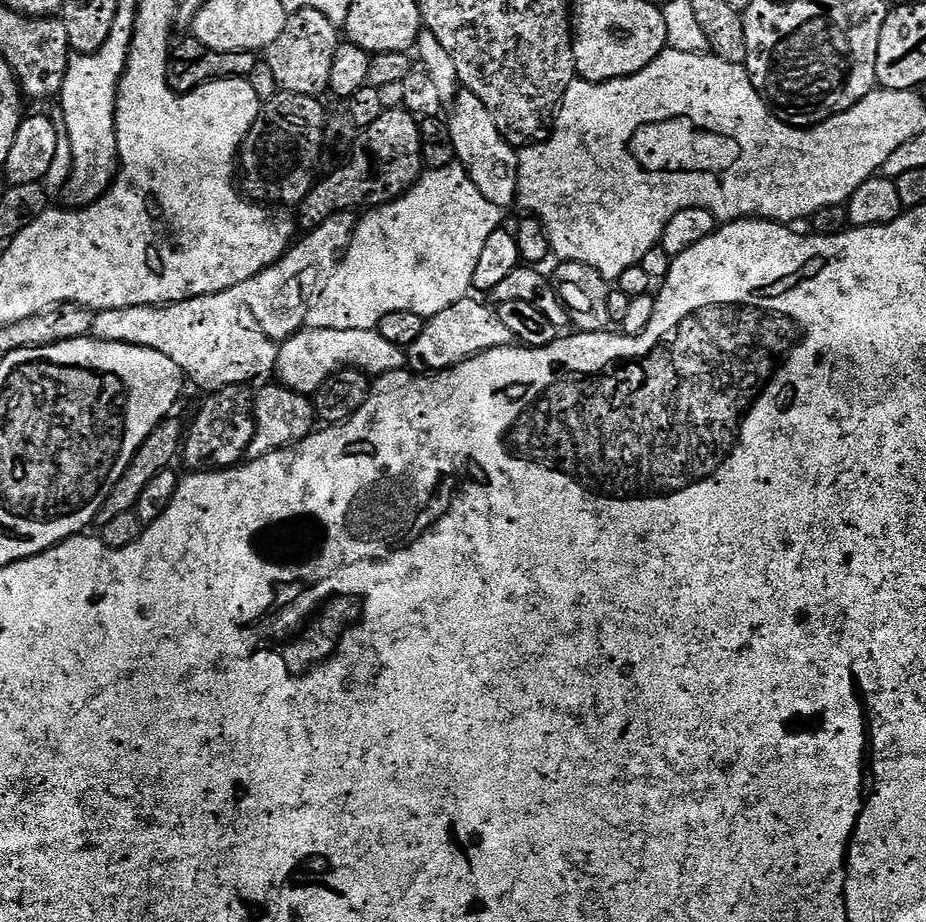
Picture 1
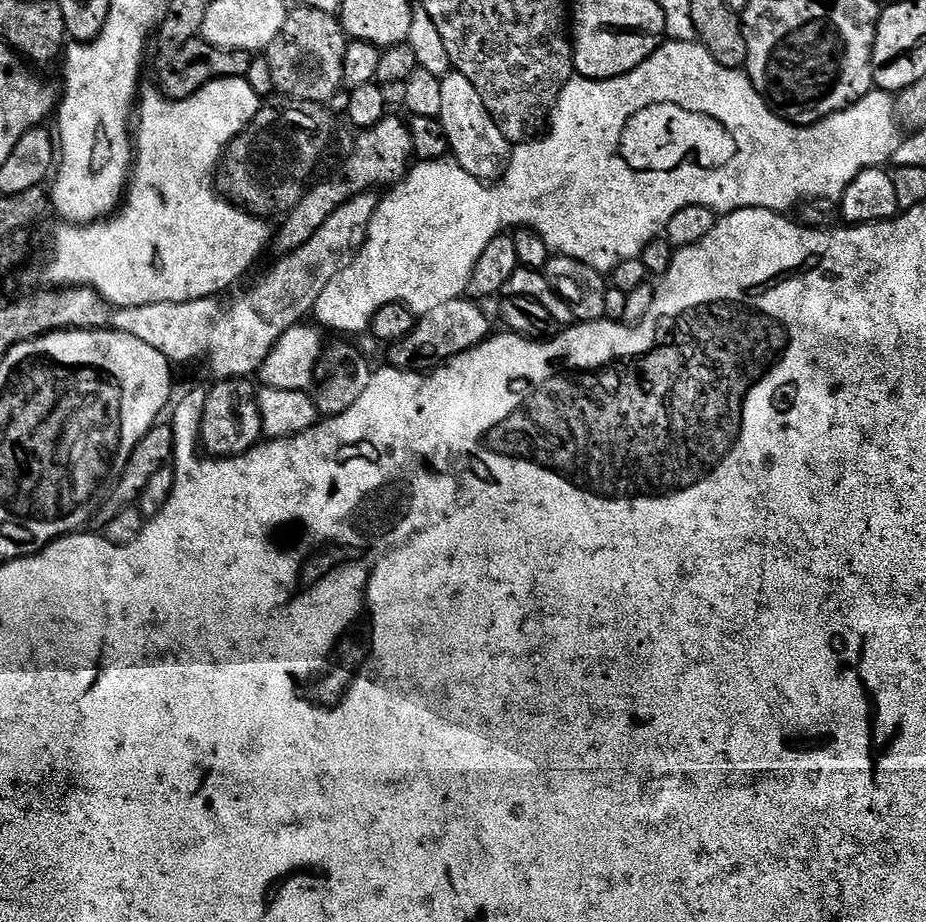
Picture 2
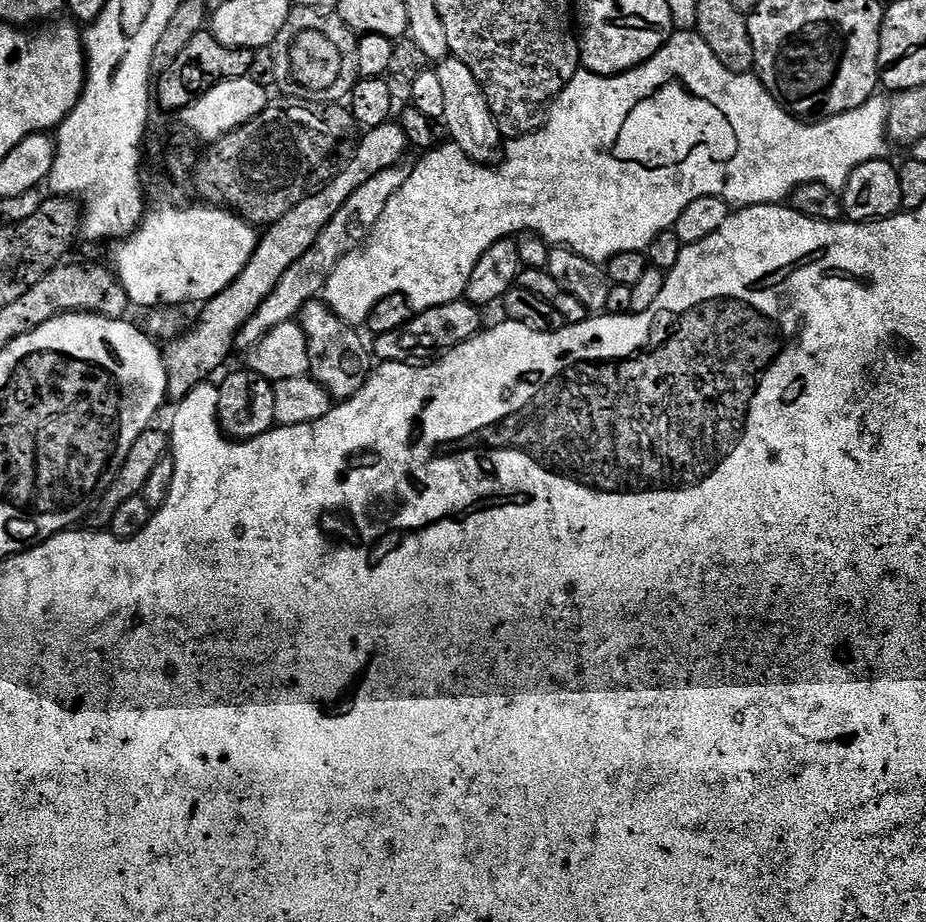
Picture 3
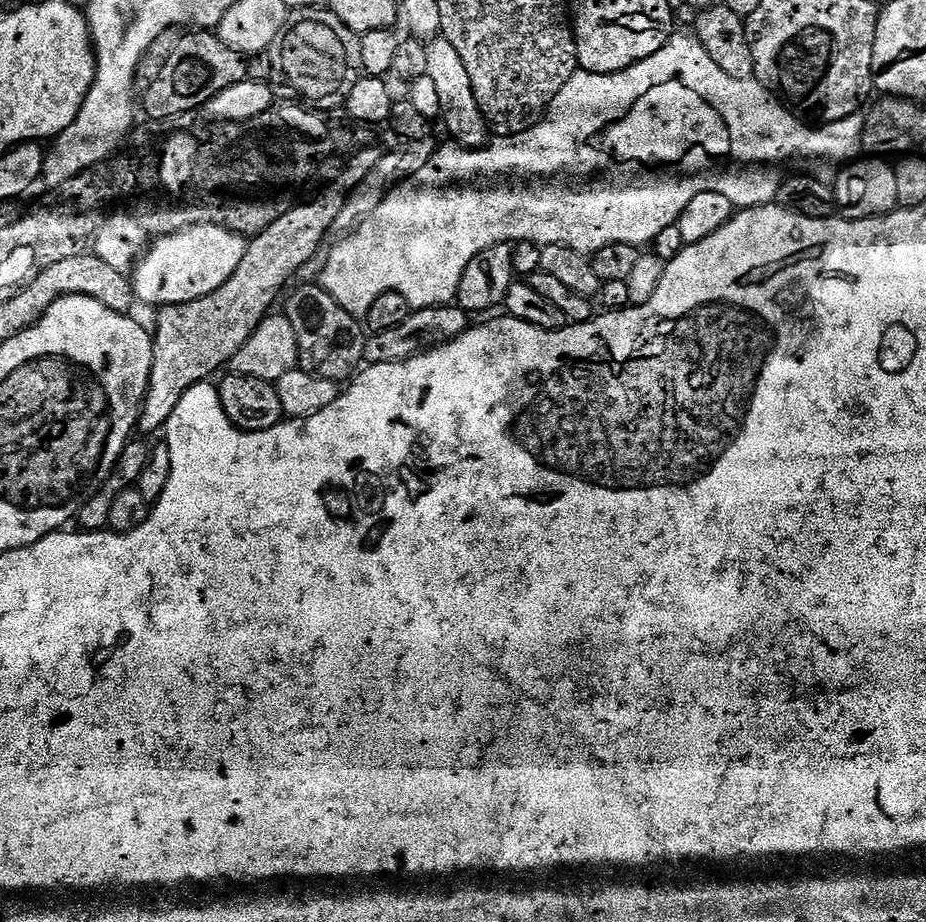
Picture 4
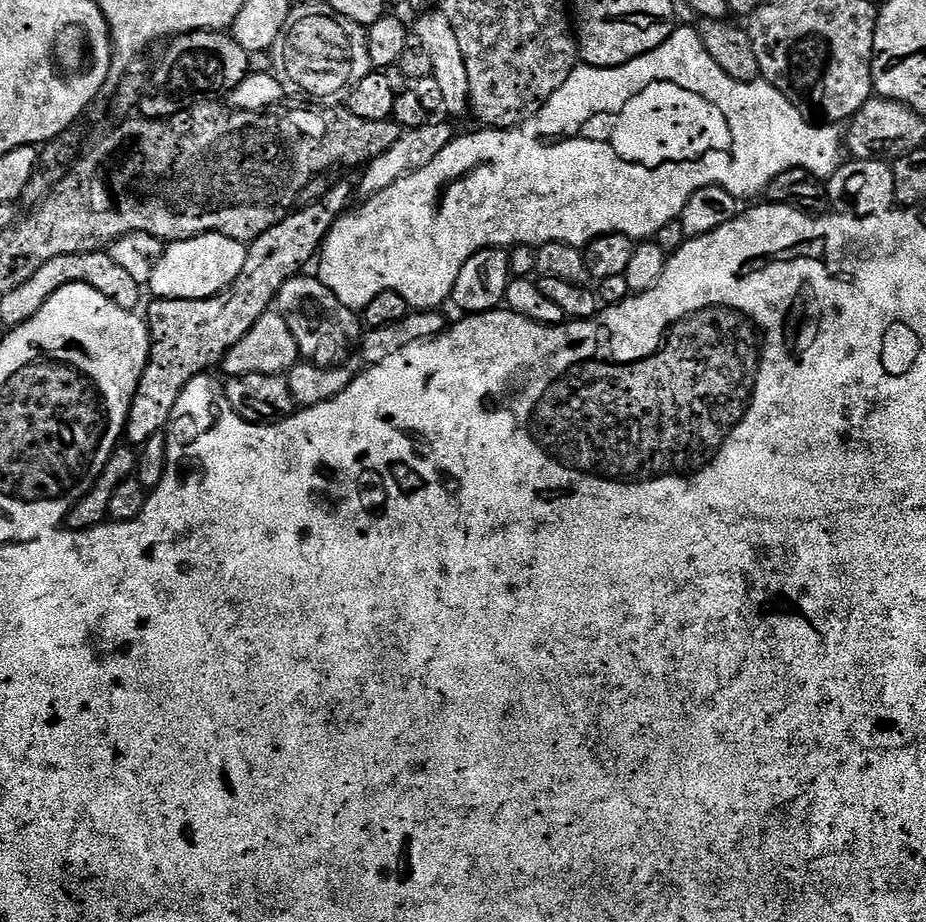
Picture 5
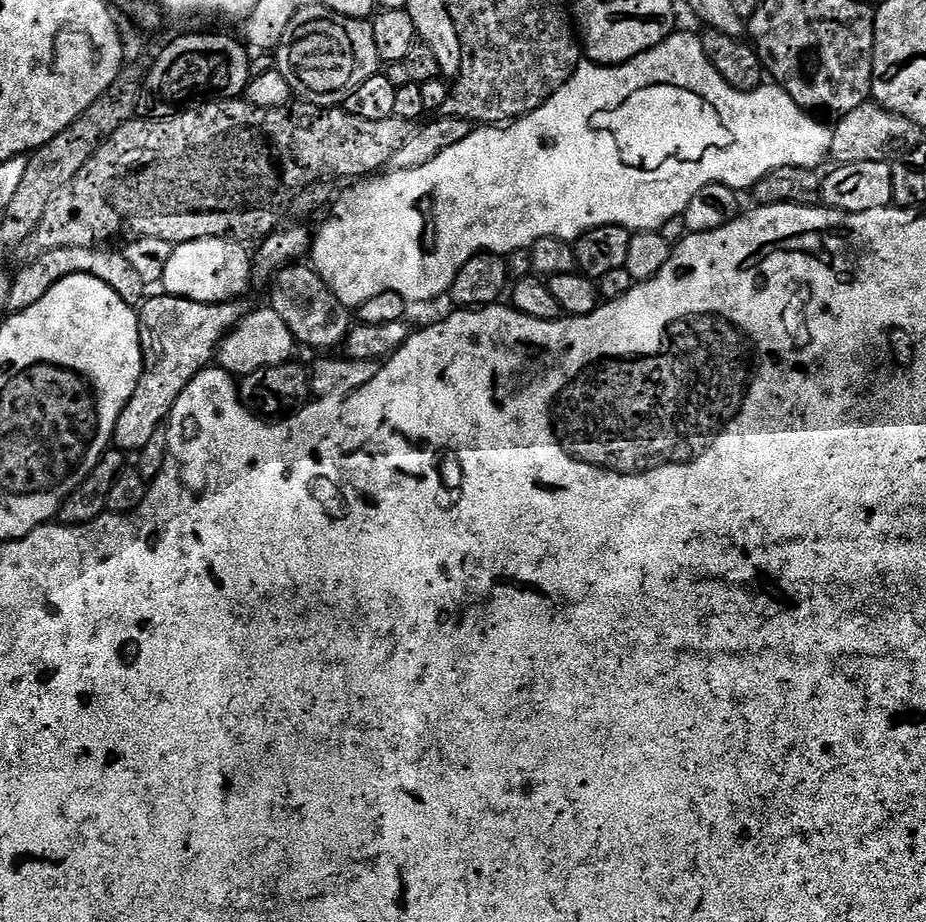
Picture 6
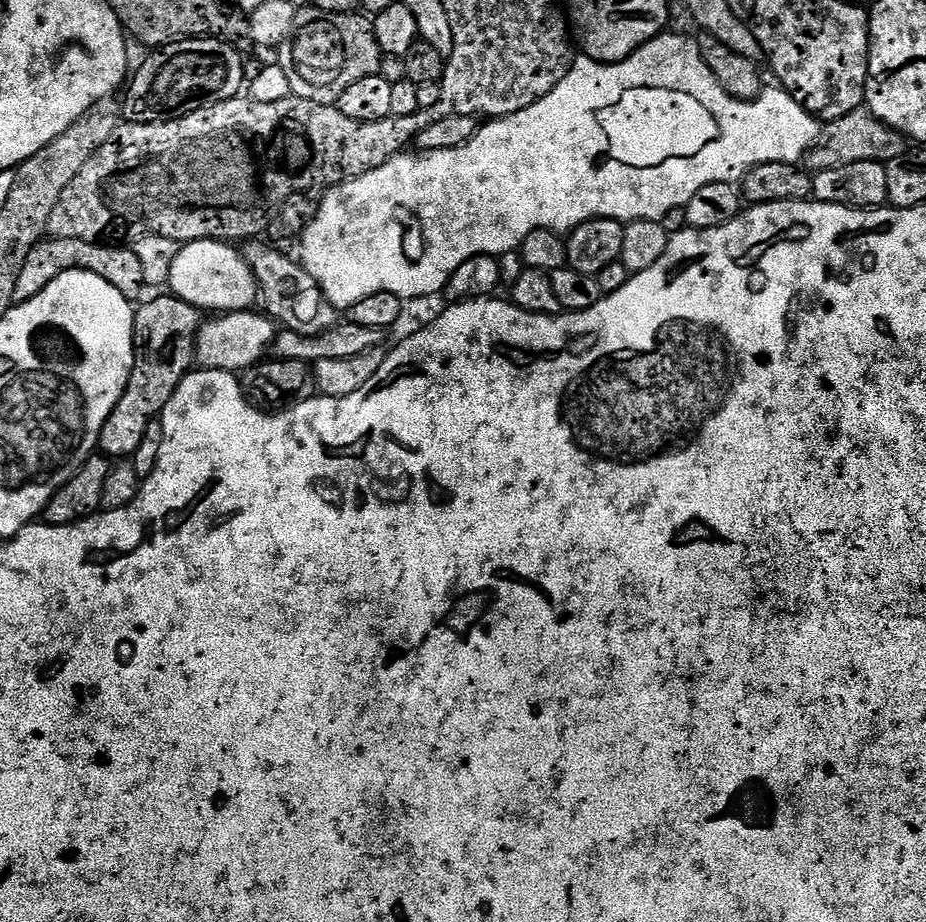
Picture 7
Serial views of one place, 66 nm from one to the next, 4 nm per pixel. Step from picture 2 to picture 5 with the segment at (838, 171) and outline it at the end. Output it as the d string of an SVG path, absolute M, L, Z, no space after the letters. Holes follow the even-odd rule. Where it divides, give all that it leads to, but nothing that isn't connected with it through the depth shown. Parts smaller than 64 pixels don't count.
M673 31L672 39L662 42L661 48L647 52L646 55L634 58L617 68L595 68L581 63L570 74L570 78L562 82L560 89L526 123L519 124L516 128L493 128L480 130L484 132L472 132L469 136L457 135L446 146L446 150L442 150L442 154L434 158L434 162L404 176L397 184L391 184L385 192L367 197L357 212L345 211L324 237L318 253L318 279L335 294L336 300L342 302L342 306L353 310L363 310L372 299L378 298L378 294L383 292L402 294L409 309L436 310L441 307L439 304L449 303L454 281L458 278L458 270L462 270L464 263L483 248L508 250L517 244L539 246L550 242L587 246L599 236L613 236L615 232L640 242L645 238L655 237L662 226L679 217L690 194L711 184L726 189L732 196L745 198L744 196L756 196L759 192L761 195L771 180L791 168L804 168L821 178L827 178L836 171L836 132L832 129L835 127L817 126L809 122L804 113L795 108L772 84L747 84L730 78L720 71L717 64L712 63L709 56L704 55L704 47L695 31L680 31ZM692 88L712 88L712 100L708 96L699 96L698 93L692 92Z

